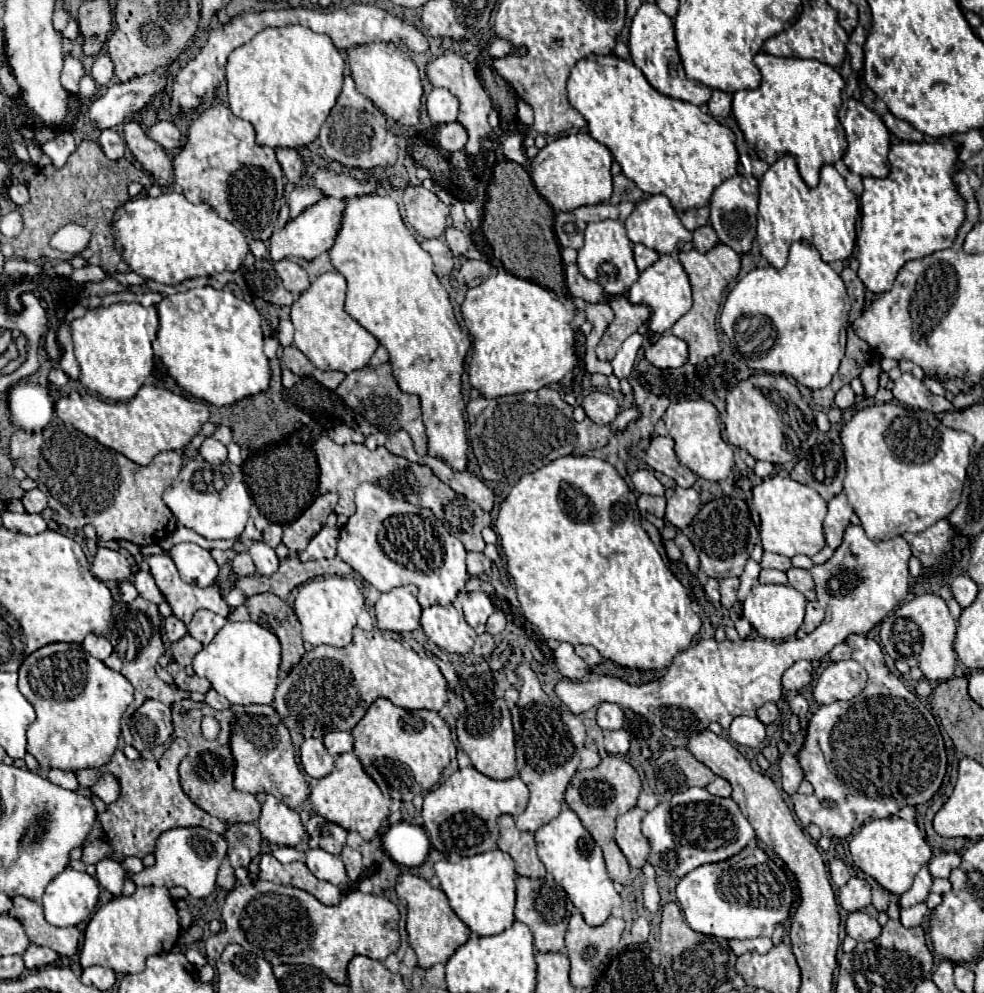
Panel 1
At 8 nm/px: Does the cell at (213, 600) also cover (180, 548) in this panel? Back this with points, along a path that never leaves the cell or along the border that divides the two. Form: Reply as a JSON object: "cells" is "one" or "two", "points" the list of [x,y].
{"cells":"two","points":[[169,552],[183,581],[191,585],[197,585],[197,587],[206,587],[217,580]]}

